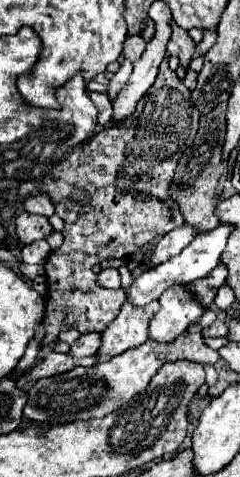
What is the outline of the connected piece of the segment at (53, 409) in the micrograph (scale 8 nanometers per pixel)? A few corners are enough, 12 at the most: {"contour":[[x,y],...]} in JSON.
{"contour":[[201,330],[91,368],[37,380],[23,416],[37,424],[103,418],[175,360],[215,364]]}

